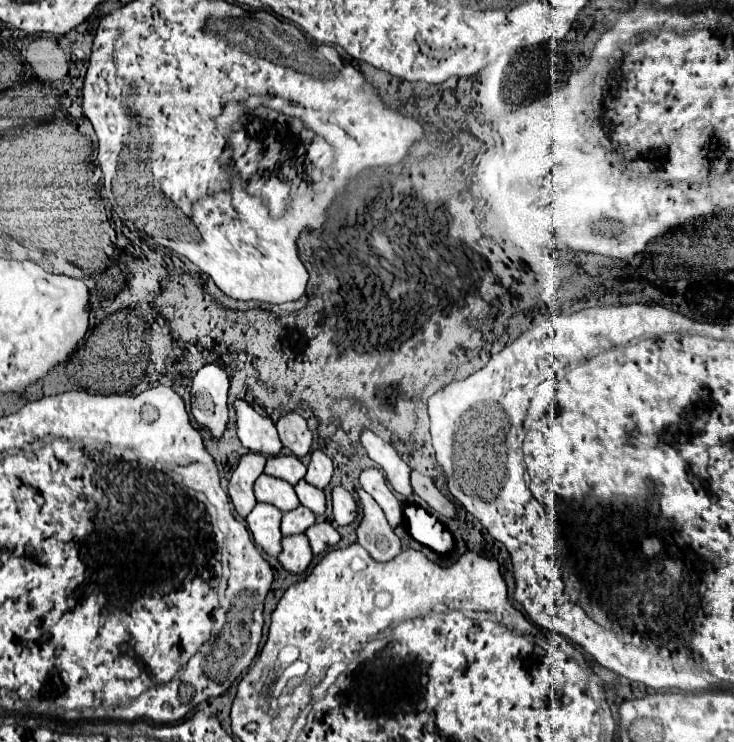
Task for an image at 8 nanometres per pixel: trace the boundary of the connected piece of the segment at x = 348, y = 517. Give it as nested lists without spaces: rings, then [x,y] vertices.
[[[335,486],[331,490],[331,500],[333,500],[333,518],[335,518],[335,522],[341,524],[341,526],[351,524],[357,516],[357,510],[359,510],[353,494],[343,490],[341,486]]]

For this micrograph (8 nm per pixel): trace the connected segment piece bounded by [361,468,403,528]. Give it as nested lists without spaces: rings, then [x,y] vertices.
[[[367,468],[361,472],[361,488],[373,496],[373,500],[383,508],[387,522],[395,528],[401,522],[403,512],[401,512],[401,502],[389,490],[385,476],[377,468]]]

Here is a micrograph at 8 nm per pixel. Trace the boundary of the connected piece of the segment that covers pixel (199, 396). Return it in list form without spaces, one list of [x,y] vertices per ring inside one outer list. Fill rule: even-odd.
[[[203,364],[191,378],[191,414],[199,424],[205,424],[215,438],[221,438],[227,424],[227,390],[229,378],[217,364]]]

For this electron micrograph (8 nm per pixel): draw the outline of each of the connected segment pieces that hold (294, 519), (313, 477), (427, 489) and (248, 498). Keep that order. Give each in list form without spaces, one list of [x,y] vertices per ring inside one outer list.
[[[297,506],[295,510],[289,510],[283,514],[281,520],[281,532],[283,534],[301,534],[305,532],[313,522],[315,522],[315,514],[305,508],[305,506]]]
[[[313,450],[311,452],[311,458],[309,458],[309,464],[307,464],[307,474],[305,474],[305,480],[317,488],[325,488],[329,484],[333,476],[333,462],[331,458],[321,452],[321,450]]]
[[[411,472],[411,486],[413,486],[413,492],[423,500],[427,502],[435,512],[439,512],[441,516],[447,516],[447,518],[455,518],[457,512],[455,512],[455,506],[435,488],[433,480],[419,474],[419,472]]]
[[[249,452],[241,456],[239,466],[229,478],[229,496],[235,510],[241,516],[247,516],[251,508],[257,504],[253,496],[253,484],[259,478],[259,474],[263,474],[263,468],[265,468],[265,456],[259,452]]]

